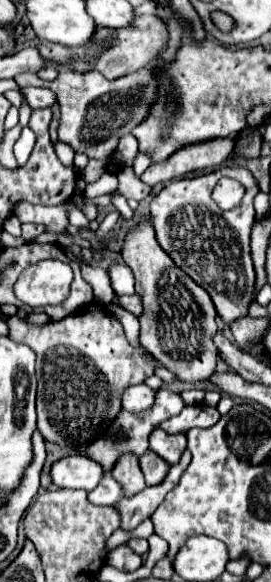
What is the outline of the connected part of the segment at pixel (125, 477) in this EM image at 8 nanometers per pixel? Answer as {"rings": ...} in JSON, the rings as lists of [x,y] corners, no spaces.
{"rings":[[[124,453],[124,455],[116,461],[116,465],[114,465],[114,469],[112,469],[110,473],[112,473],[112,477],[114,477],[116,481],[122,483],[126,497],[132,497],[134,493],[140,493],[140,491],[146,487],[144,475],[142,475],[142,471],[140,471],[136,453]]]}

